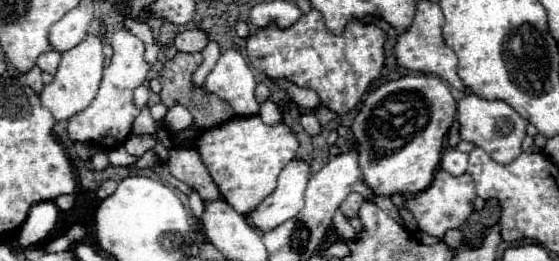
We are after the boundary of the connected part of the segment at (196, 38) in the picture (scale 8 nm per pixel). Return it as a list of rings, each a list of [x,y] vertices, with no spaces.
[[[187,29],[183,33],[177,33],[175,37],[175,49],[181,53],[195,53],[201,51],[207,45],[207,35],[199,29]]]

